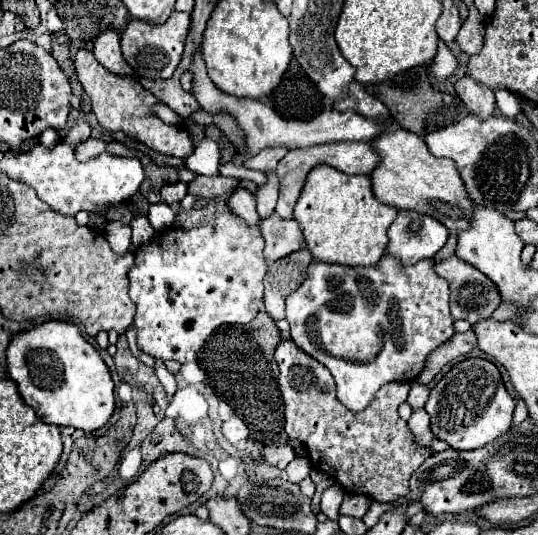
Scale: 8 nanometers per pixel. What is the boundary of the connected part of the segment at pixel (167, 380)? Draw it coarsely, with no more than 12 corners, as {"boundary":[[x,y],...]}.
{"boundary":[[156,360],[156,374],[160,378],[168,402],[176,392],[176,380],[166,370],[162,360]]}

